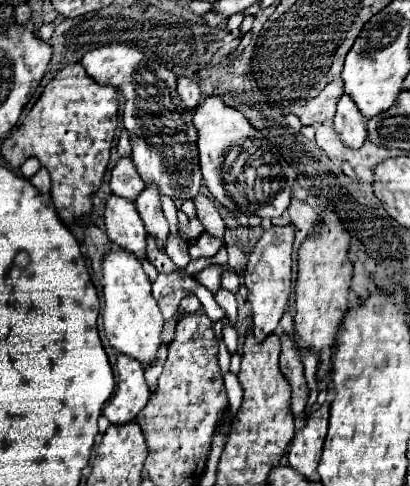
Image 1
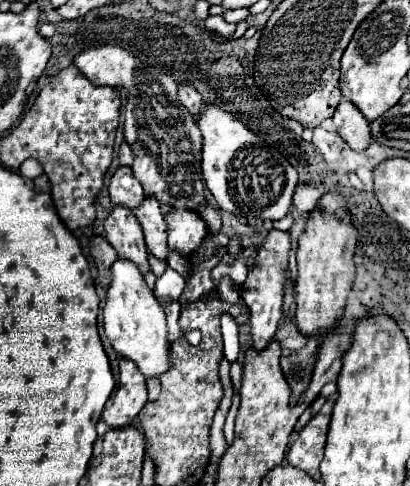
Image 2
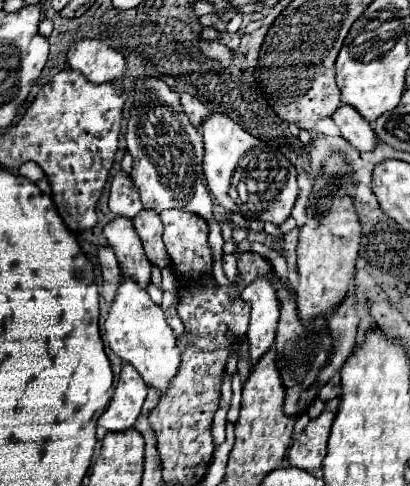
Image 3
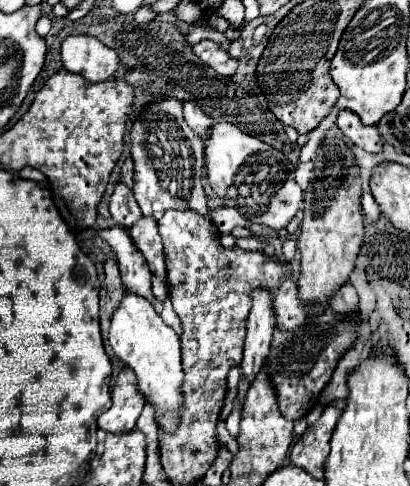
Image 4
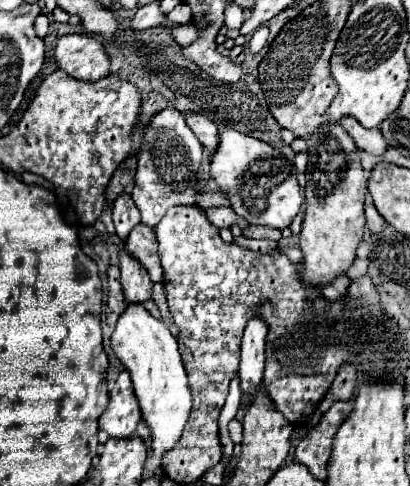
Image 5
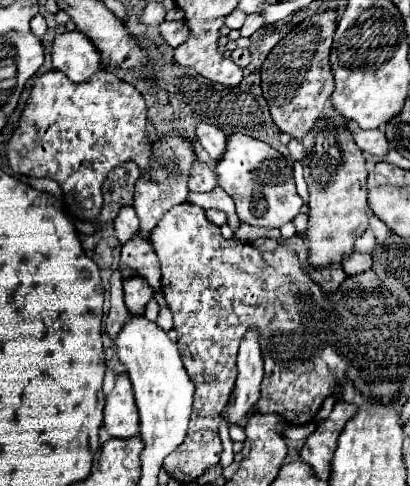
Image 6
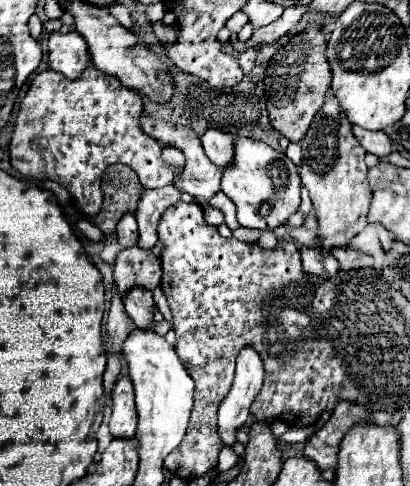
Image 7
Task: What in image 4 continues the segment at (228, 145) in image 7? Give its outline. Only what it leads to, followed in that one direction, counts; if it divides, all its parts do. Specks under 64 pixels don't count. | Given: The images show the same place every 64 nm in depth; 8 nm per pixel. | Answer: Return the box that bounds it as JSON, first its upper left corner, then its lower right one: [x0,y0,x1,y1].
[184,102,214,140]

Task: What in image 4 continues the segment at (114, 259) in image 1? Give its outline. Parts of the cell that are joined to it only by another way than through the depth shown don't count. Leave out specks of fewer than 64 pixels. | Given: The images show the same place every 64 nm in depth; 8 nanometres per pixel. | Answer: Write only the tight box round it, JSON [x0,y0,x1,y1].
[108,292,184,434]

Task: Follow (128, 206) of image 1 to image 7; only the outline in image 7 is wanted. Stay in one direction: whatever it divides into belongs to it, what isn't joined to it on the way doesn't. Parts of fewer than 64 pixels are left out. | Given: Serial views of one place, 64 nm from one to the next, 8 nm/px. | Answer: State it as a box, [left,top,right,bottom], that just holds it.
[124,288,154,328]

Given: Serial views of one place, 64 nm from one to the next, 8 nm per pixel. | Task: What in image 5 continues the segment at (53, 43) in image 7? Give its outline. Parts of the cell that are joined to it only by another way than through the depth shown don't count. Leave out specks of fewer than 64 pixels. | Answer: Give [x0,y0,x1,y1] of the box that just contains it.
[54,34,110,82]

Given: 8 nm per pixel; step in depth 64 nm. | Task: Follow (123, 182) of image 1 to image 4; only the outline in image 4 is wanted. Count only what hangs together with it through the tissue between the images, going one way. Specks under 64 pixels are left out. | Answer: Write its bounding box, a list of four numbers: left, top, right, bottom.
[110,182,142,230]

